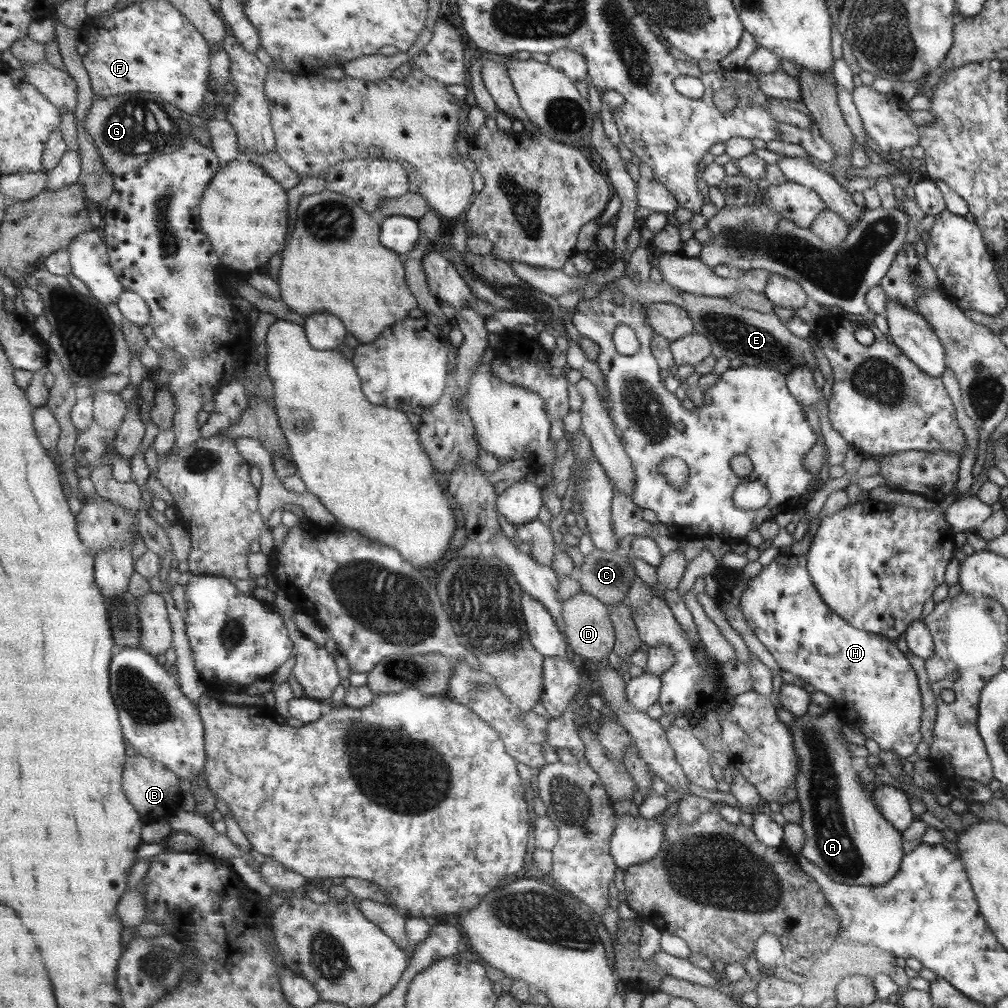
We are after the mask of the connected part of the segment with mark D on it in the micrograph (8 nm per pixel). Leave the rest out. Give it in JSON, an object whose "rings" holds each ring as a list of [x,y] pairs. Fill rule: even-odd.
{"rings":[[[577,593],[567,600],[563,600],[564,608],[564,639],[572,655],[588,658],[591,662],[598,662],[607,656],[613,648],[614,628],[608,615],[608,607],[587,593]]]}

